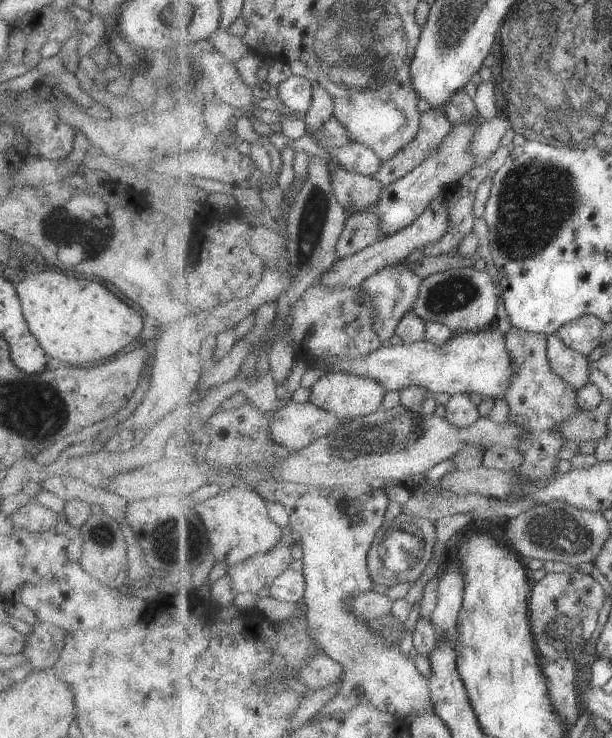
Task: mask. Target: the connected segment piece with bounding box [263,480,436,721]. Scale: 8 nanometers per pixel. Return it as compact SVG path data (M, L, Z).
M267 480L267 486L263 488L263 498L267 498L267 500L273 500L273 502L281 502L281 504L289 504L286 508L289 516L289 525L292 529L290 538L299 544L302 548L303 552L303 561L304 561L304 577L306 580L306 593L304 596L305 601L305 613L308 618L310 624L310 633L318 639L318 643L322 646L325 654L333 660L336 660L338 663L341 663L344 666L344 678L342 681L342 686L339 689L335 698L332 698L331 701L327 702L319 712L317 712L316 716L311 718L311 721L318 721L323 717L337 714L341 711L348 711L356 706L362 704L373 704L377 708L380 708L383 712L393 713L399 719L405 720L409 715L424 715L425 713L435 713L434 710L434 702L432 701L432 688L430 687L430 680L424 676L423 673L420 672L418 666L415 666L415 660L409 655L409 653L403 652L399 645L388 645L388 640L380 633L377 632L368 621L356 620L353 617L352 610L347 606L348 601L351 599L355 599L357 595L361 595L364 592L369 592L373 590L373 585L375 584L371 572L368 567L368 552L372 547L373 541L376 539L377 533L381 530L381 527L385 524L385 514L387 514L387 506L389 506L389 498L387 498L387 494L385 494L384 489L375 489L371 487L369 484L370 481L359 482L358 484L350 486L342 486L342 487L315 487L310 485L303 484L289 484L289 492L285 492L283 488L285 488L285 482L281 484L281 492L277 492L277 480Z

